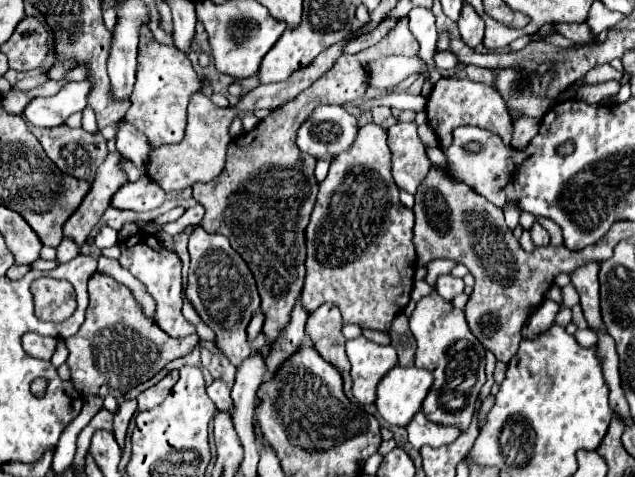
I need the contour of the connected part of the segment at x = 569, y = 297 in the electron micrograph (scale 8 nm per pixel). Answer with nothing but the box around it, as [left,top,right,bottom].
[562,283,580,307]

